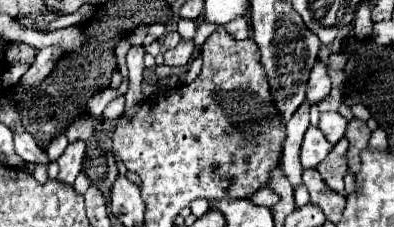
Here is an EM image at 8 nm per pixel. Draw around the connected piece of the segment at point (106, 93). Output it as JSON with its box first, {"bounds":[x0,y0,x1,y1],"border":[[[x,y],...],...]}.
{"bounds":[87,80,129,117],"border":[[[123,80],[117,89],[107,88],[92,96],[87,102],[87,112],[94,117],[102,115],[106,105],[119,96],[124,96],[129,88],[129,80]]]}

